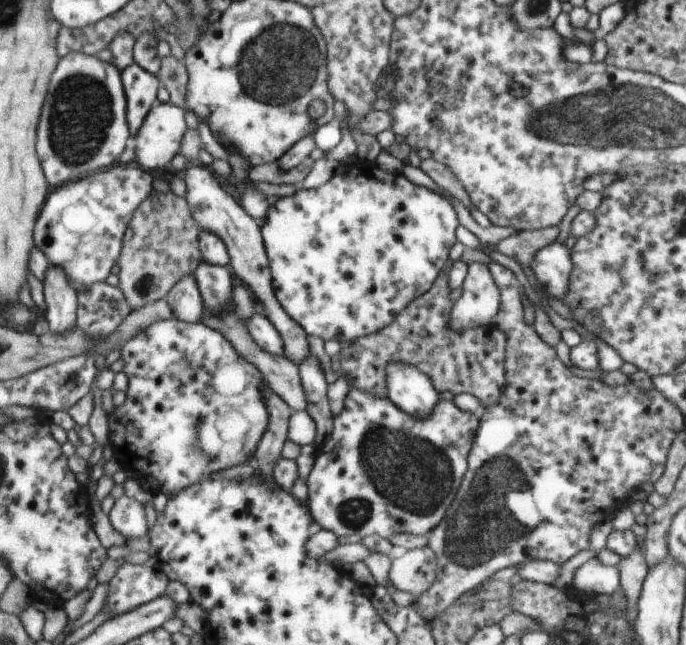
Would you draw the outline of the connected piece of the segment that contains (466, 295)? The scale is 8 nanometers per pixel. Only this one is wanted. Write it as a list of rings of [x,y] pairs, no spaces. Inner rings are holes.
[[[474,263],[468,267],[462,296],[456,300],[449,318],[449,328],[458,333],[465,329],[494,325],[501,306],[500,288],[489,266]]]

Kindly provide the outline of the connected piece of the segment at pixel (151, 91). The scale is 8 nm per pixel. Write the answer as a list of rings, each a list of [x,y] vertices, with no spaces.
[[[135,63],[123,72],[125,88],[129,96],[129,120],[134,136],[137,136],[148,116],[159,103],[163,83],[159,76]]]

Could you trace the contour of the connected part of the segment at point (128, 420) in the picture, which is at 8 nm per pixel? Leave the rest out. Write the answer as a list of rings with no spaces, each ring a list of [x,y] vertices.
[[[174,317],[166,321],[158,322],[145,332],[139,333],[122,350],[122,358],[125,361],[125,373],[129,378],[129,390],[127,404],[122,408],[115,408],[110,414],[110,435],[117,430],[138,430],[144,428],[144,432],[152,432],[152,444],[150,448],[150,458],[147,459],[148,467],[144,468],[142,474],[148,478],[157,480],[161,484],[160,492],[164,492],[169,498],[177,496],[183,489],[194,484],[208,481],[214,477],[218,470],[223,470],[239,464],[247,464],[251,457],[254,457],[259,450],[259,446],[265,435],[268,433],[270,425],[270,414],[268,402],[265,400],[266,379],[258,366],[248,361],[234,347],[234,344],[221,332],[210,327],[204,321],[202,323],[188,323]]]

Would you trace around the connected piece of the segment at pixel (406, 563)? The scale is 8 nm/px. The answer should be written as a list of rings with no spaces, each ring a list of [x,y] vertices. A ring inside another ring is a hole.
[[[428,546],[411,549],[391,562],[389,580],[397,589],[418,598],[434,583],[436,568],[436,556]]]

